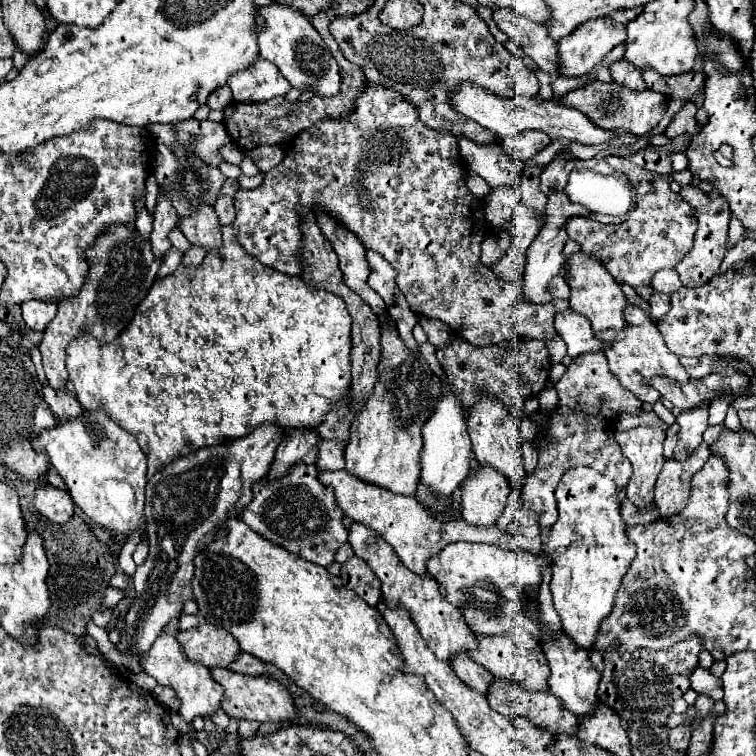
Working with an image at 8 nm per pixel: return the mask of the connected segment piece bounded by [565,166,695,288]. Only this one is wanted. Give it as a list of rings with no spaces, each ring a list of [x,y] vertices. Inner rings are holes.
[[[637,166],[637,184],[634,189],[637,193],[635,212],[631,212],[629,218],[619,226],[601,224],[585,216],[573,216],[567,220],[565,230],[569,238],[581,244],[585,254],[599,258],[615,280],[625,282],[631,288],[639,288],[651,286],[653,274],[657,270],[675,268],[691,250],[695,214],[679,194],[671,192],[667,178],[657,172],[649,172]]]

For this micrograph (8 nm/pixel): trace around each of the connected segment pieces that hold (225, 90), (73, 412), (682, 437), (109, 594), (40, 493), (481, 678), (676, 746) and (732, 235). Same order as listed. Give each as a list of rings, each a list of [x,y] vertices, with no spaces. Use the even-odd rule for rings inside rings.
[[[223,86],[223,88],[217,88],[211,96],[209,96],[209,100],[207,100],[207,106],[211,108],[211,110],[223,110],[227,104],[231,104],[233,100],[231,100],[231,90],[229,90],[229,86]]]
[[[45,384],[43,396],[57,420],[75,420],[83,416],[83,408],[71,390],[55,390],[49,384]]]
[[[703,404],[703,408],[693,408],[691,412],[681,412],[677,416],[677,424],[679,424],[677,446],[683,446],[683,448],[674,450],[673,458],[677,462],[685,462],[689,458],[689,454],[703,442],[703,432],[709,426],[707,408],[709,408],[709,404]]]
[[[107,588],[105,600],[103,600],[103,608],[101,608],[101,610],[111,608],[111,606],[117,606],[117,602],[119,602],[123,596],[125,596],[125,590],[121,590],[121,588]]]
[[[45,486],[35,492],[35,508],[55,524],[65,524],[73,518],[73,500],[69,492],[53,486]]]
[[[457,656],[453,662],[451,662],[455,674],[473,690],[481,692],[483,696],[489,694],[489,686],[493,684],[493,676],[483,668],[479,666],[477,662],[473,662],[469,656]]]
[[[691,720],[683,722],[681,726],[677,726],[669,732],[669,748],[671,750],[685,750],[689,746],[689,738],[691,738],[689,724],[691,724]]]
[[[731,218],[727,236],[727,246],[729,249],[732,249],[738,241],[746,237],[745,231],[745,228],[739,220]]]

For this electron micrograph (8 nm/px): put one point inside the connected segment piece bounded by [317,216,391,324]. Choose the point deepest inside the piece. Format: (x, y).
(352, 261)

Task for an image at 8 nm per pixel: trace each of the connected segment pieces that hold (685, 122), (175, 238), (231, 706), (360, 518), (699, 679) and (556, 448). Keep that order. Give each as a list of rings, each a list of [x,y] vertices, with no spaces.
[[[691,101],[687,102],[683,107],[683,110],[679,110],[675,114],[675,118],[671,121],[665,130],[665,134],[669,138],[677,138],[677,136],[695,136],[699,132],[699,122],[695,120],[695,114],[697,114],[697,108],[695,104]]]
[[[175,228],[175,232],[171,232],[171,244],[173,244],[173,248],[183,250],[183,252],[191,248],[191,242],[183,236],[183,232],[179,228]]]
[[[211,668],[211,676],[225,688],[223,700],[221,700],[221,708],[237,720],[255,720],[259,724],[265,722],[273,722],[279,724],[281,728],[293,724],[295,718],[295,704],[293,704],[293,696],[289,694],[289,690],[273,680],[273,678],[265,678],[265,676],[245,676],[245,674],[237,674],[231,672],[227,668]]]
[[[345,470],[319,472],[319,480],[325,486],[333,486],[337,504],[343,510],[345,516],[349,516],[353,522],[367,524],[367,528],[375,530],[385,542],[389,542],[393,546],[393,550],[397,552],[401,562],[415,574],[421,574],[421,576],[427,574],[427,560],[431,556],[439,554],[441,546],[445,546],[449,542],[471,540],[471,542],[491,542],[491,544],[503,546],[503,548],[515,548],[517,546],[517,538],[513,538],[511,534],[501,536],[501,532],[495,526],[475,528],[475,526],[469,526],[461,518],[455,520],[455,522],[441,524],[433,516],[429,516],[429,512],[417,502],[417,498],[413,498],[413,496],[409,496],[409,498],[407,496],[395,496],[393,492],[387,492],[385,488],[379,488],[375,484],[367,484],[367,482],[357,480],[355,476],[347,474]]]
[[[701,666],[695,668],[695,672],[691,674],[691,688],[695,692],[703,692],[713,700],[721,700],[723,698],[723,688],[721,688],[721,678],[717,678],[711,674],[709,669]]]
[[[589,352],[583,356],[573,358],[573,362],[567,366],[563,378],[555,384],[555,390],[559,394],[559,404],[555,410],[549,412],[547,422],[545,422],[545,436],[543,448],[539,448],[539,460],[535,470],[525,478],[523,490],[521,490],[521,502],[523,508],[529,508],[539,514],[539,524],[541,528],[551,528],[557,520],[557,486],[563,474],[575,468],[591,468],[593,472],[603,474],[605,478],[613,480],[617,484],[617,490],[623,490],[631,478],[631,462],[627,462],[619,450],[619,444],[615,442],[615,432],[611,428],[611,420],[621,416],[621,414],[641,414],[641,400],[637,396],[631,396],[631,392],[623,390],[615,376],[611,376],[607,358],[603,352]]]

